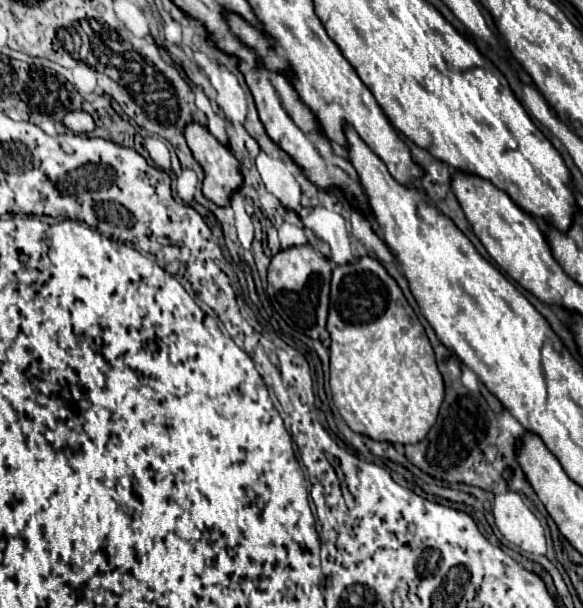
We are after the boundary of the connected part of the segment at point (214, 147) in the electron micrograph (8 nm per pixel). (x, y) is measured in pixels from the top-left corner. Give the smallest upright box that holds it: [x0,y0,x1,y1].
[185,122,243,206]

